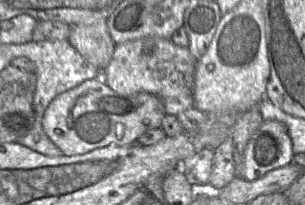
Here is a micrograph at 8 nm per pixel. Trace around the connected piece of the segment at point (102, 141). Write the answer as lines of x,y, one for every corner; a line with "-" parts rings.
99,76
56,96
45,110
42,126
46,135
64,155
73,156
109,145
137,144
137,139
144,132
149,129
160,128
166,115
164,103
157,96
146,92
129,95
119,94
109,88

